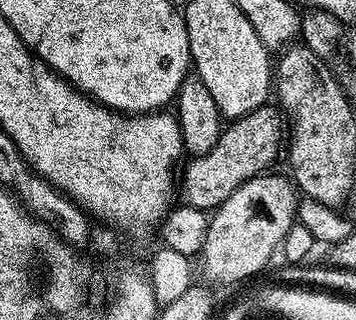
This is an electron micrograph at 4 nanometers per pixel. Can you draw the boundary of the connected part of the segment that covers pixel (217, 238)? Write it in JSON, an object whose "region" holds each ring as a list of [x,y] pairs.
{"region":[[[264,173],[243,182],[210,216],[212,219],[203,234],[201,255],[211,278],[235,283],[243,275],[257,274],[259,267],[267,263],[266,257],[259,255],[259,251],[271,251],[274,247],[276,250],[277,245],[282,244],[285,233],[289,233],[291,224],[296,222],[297,191],[292,180],[271,174]]]}

